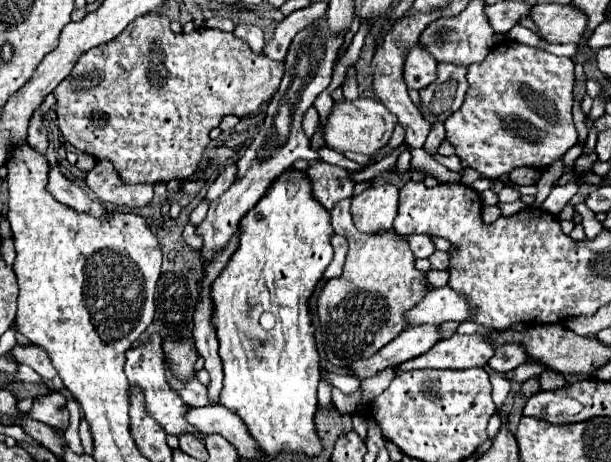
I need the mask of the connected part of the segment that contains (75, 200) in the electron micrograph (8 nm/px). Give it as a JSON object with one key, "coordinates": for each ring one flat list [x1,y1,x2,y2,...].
{"coordinates":[[51,166,47,190,51,190,53,198,57,198,59,202,71,206,73,210,91,212,93,216,99,216,99,218,103,218,103,214,105,214,105,206,97,200,91,200,91,196,83,188,79,188,69,178,65,178,59,172,59,166]]}

